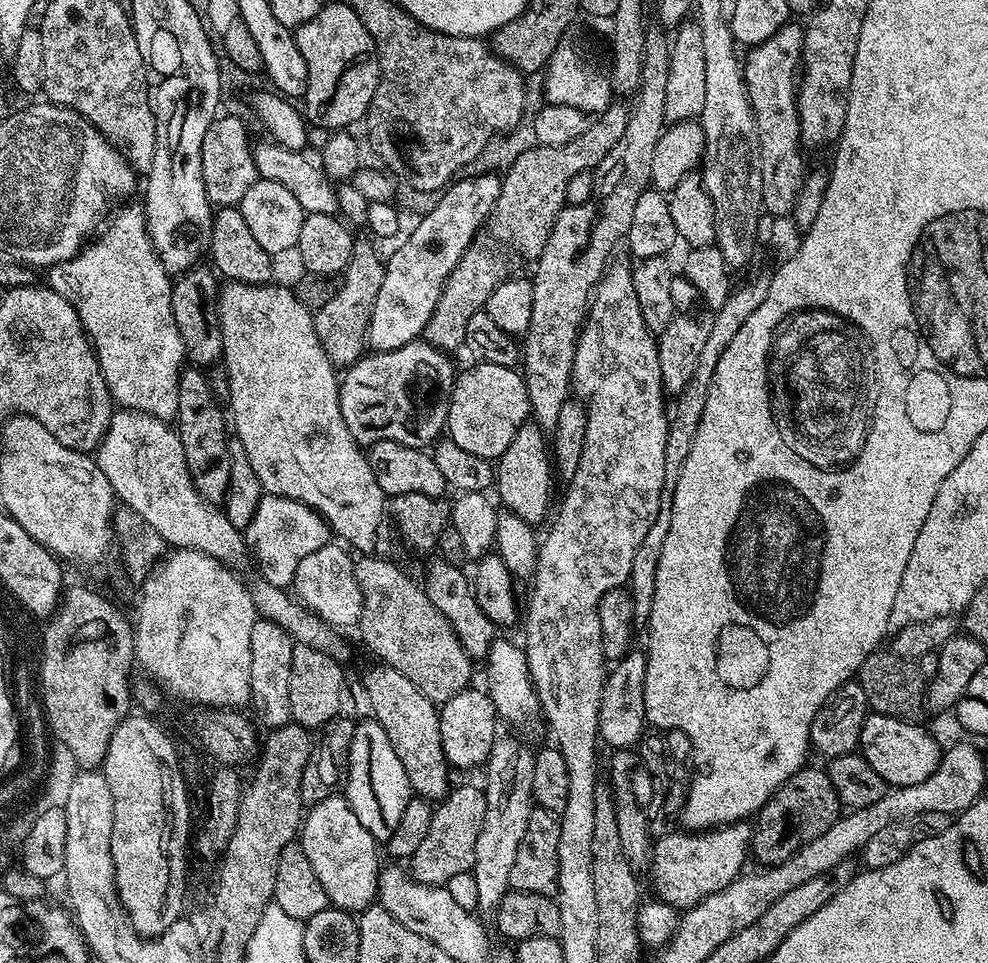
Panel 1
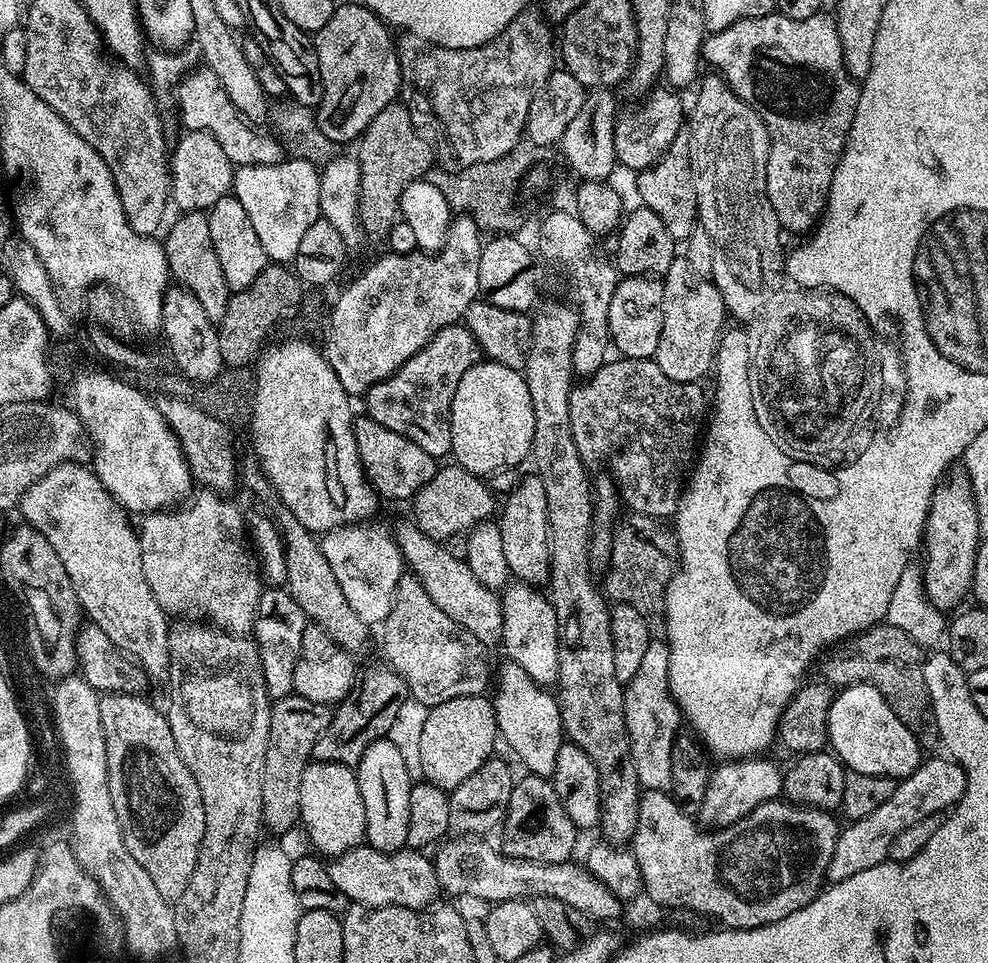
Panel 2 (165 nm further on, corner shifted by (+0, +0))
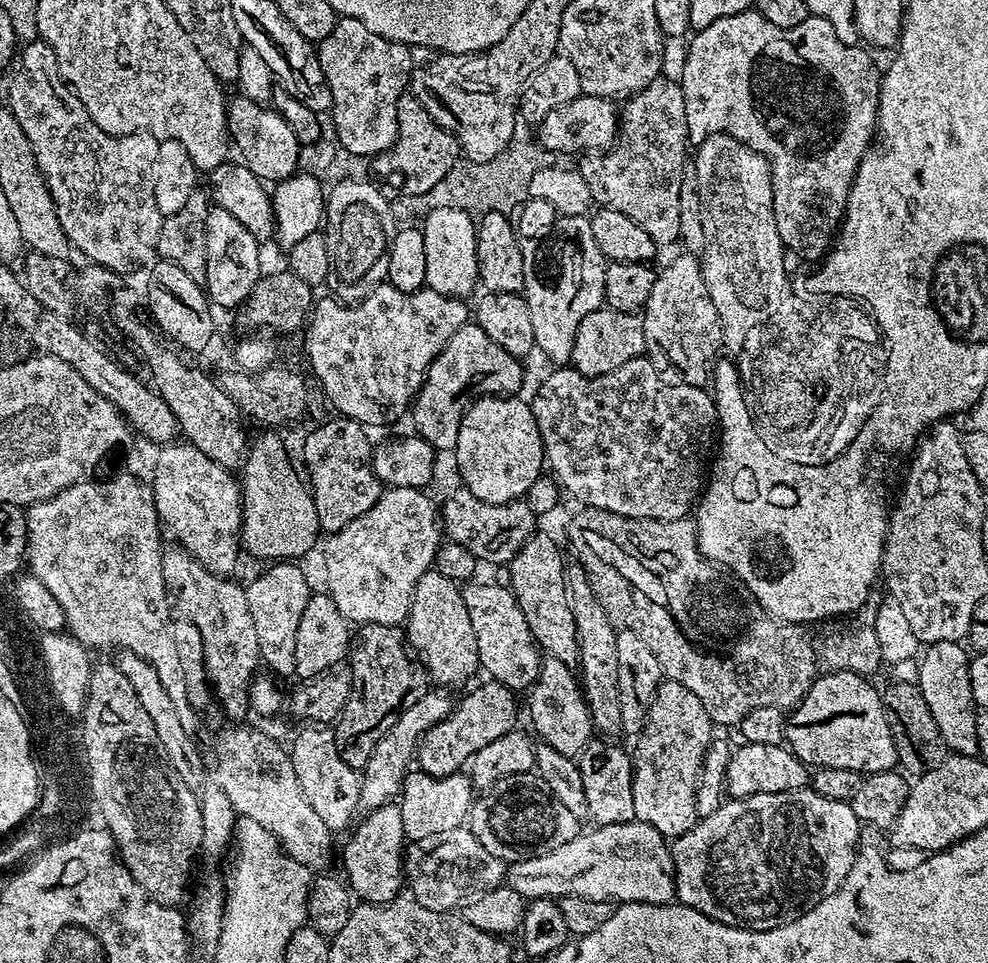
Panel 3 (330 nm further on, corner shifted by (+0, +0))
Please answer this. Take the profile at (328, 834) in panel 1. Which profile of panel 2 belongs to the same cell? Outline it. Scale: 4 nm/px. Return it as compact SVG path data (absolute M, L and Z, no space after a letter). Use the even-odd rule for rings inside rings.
M313 759L302 774L300 794L299 823L308 831L308 840L321 857L335 858L365 843L366 806L362 806L358 778L349 765Z

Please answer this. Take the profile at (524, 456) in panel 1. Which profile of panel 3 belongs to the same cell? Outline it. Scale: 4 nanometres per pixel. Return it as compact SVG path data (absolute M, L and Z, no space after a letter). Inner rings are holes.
M543 530L537 531L520 547L520 553L512 559L512 563L506 568L509 580L507 583L518 602L518 610L522 610L522 614L526 618L526 626L530 626L530 634L536 639L537 645L549 657L561 659L562 662L572 666L580 659L580 646L576 636L574 610L570 608L568 601L568 583L564 577L565 571L566 559L564 560L563 554L560 553L559 546Z

